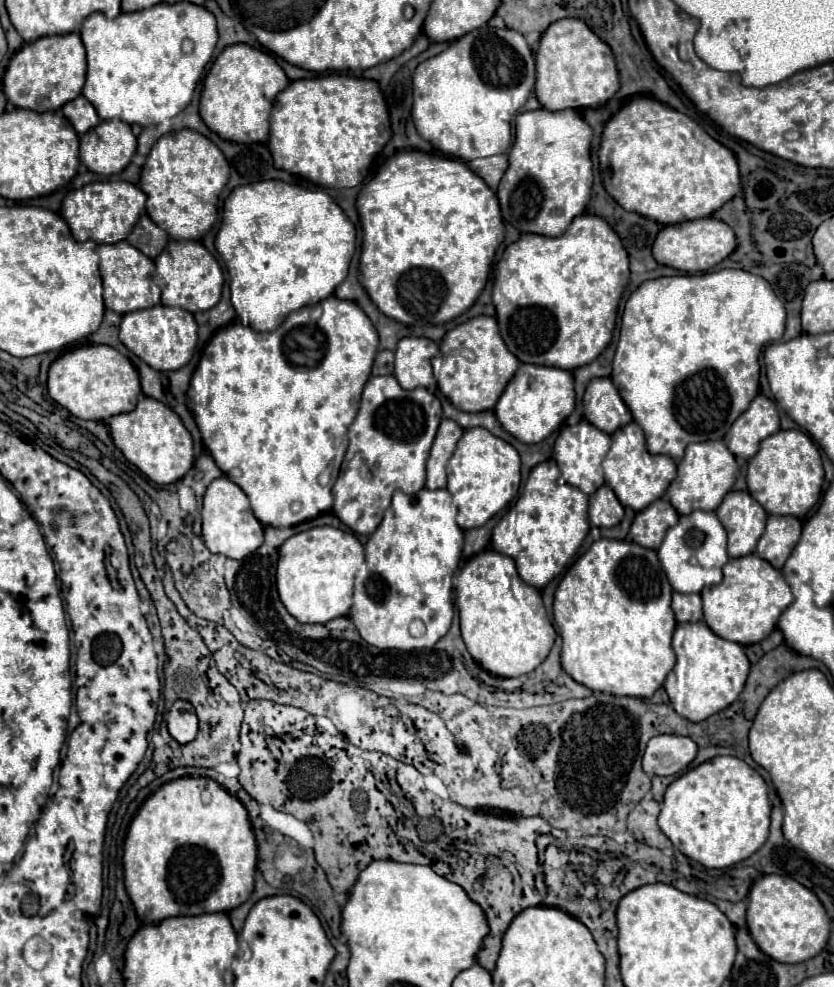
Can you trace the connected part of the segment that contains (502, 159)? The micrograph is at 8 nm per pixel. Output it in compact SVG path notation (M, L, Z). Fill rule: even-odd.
M493 155L493 157L483 157L483 159L473 159L467 163L473 167L473 171L485 179L491 191L497 191L497 185L507 171L507 155Z

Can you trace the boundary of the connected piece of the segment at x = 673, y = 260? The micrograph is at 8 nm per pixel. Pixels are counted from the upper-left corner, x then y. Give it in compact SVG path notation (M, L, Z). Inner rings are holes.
M713 217L693 219L693 221L681 221L675 225L667 225L657 233L657 239L653 243L653 257L657 263L663 263L667 267L687 271L687 273L703 273L721 263L731 251L735 249L735 233L733 229Z

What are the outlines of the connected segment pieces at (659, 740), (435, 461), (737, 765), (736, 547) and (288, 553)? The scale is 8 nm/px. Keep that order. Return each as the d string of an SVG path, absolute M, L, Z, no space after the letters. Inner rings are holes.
M657 735L647 743L643 771L647 775L675 775L683 771L697 755L697 745L681 735Z
M453 419L441 421L437 437L427 457L427 487L429 489L445 487L445 467L461 435L463 435L463 429Z
M719 755L683 773L667 787L665 799L661 803L659 827L683 855L695 859L697 863L709 869L725 869L747 859L765 843L769 835L769 813L771 805L767 797L765 779L755 769L751 769L743 759Z
M729 491L715 513L729 535L729 555L741 557L753 553L765 529L765 509L747 491Z
M321 525L289 537L281 549L276 570L279 599L299 623L327 623L347 615L355 591L365 589L369 571L365 565L365 545L349 531Z

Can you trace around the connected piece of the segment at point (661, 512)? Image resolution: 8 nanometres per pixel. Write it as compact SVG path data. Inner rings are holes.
M661 497L635 515L631 523L629 539L635 543L641 543L643 547L659 549L667 529L673 527L677 519L679 519L679 513L673 509L669 499Z

